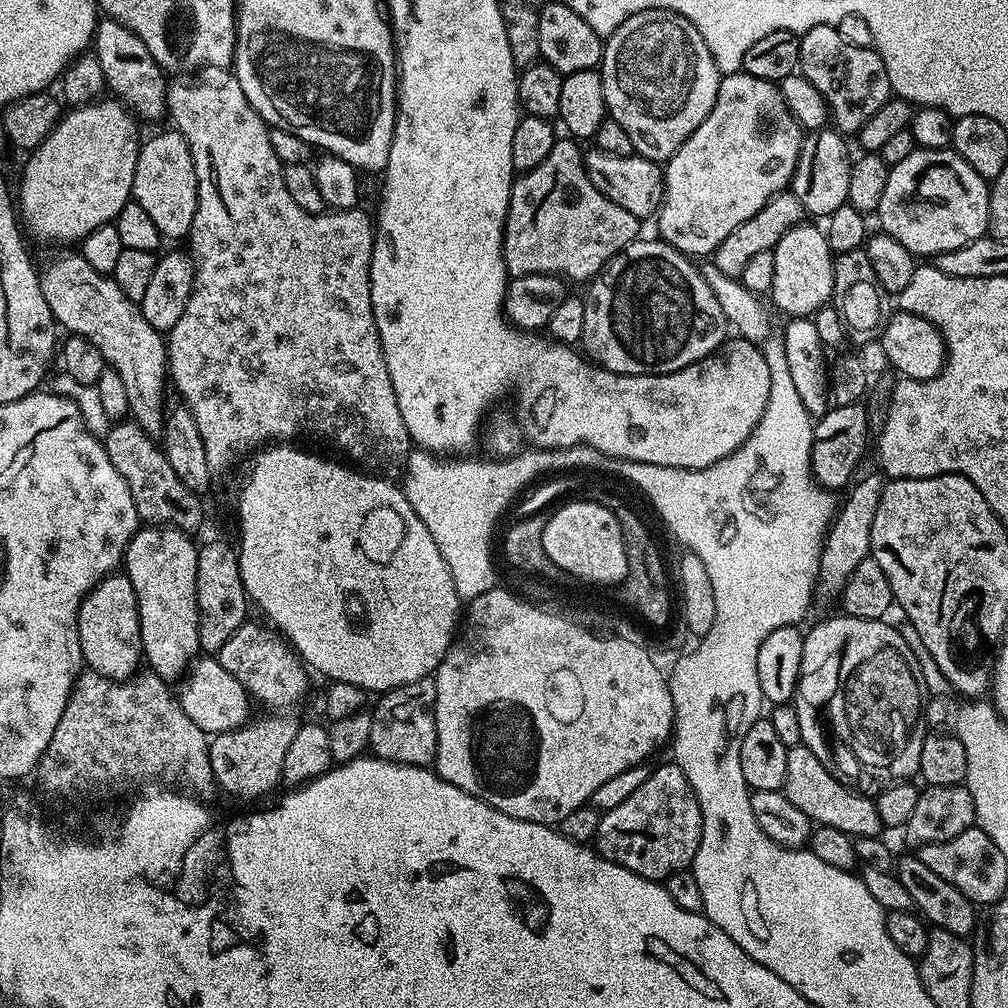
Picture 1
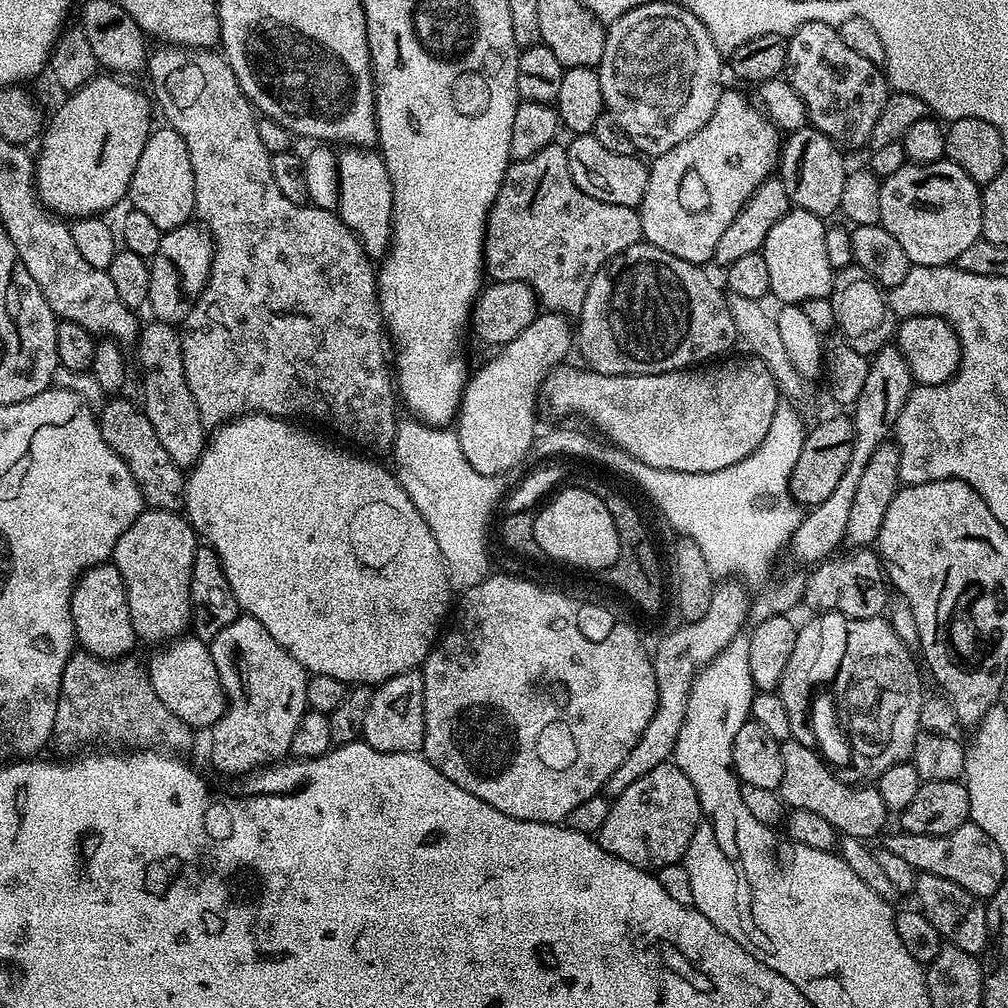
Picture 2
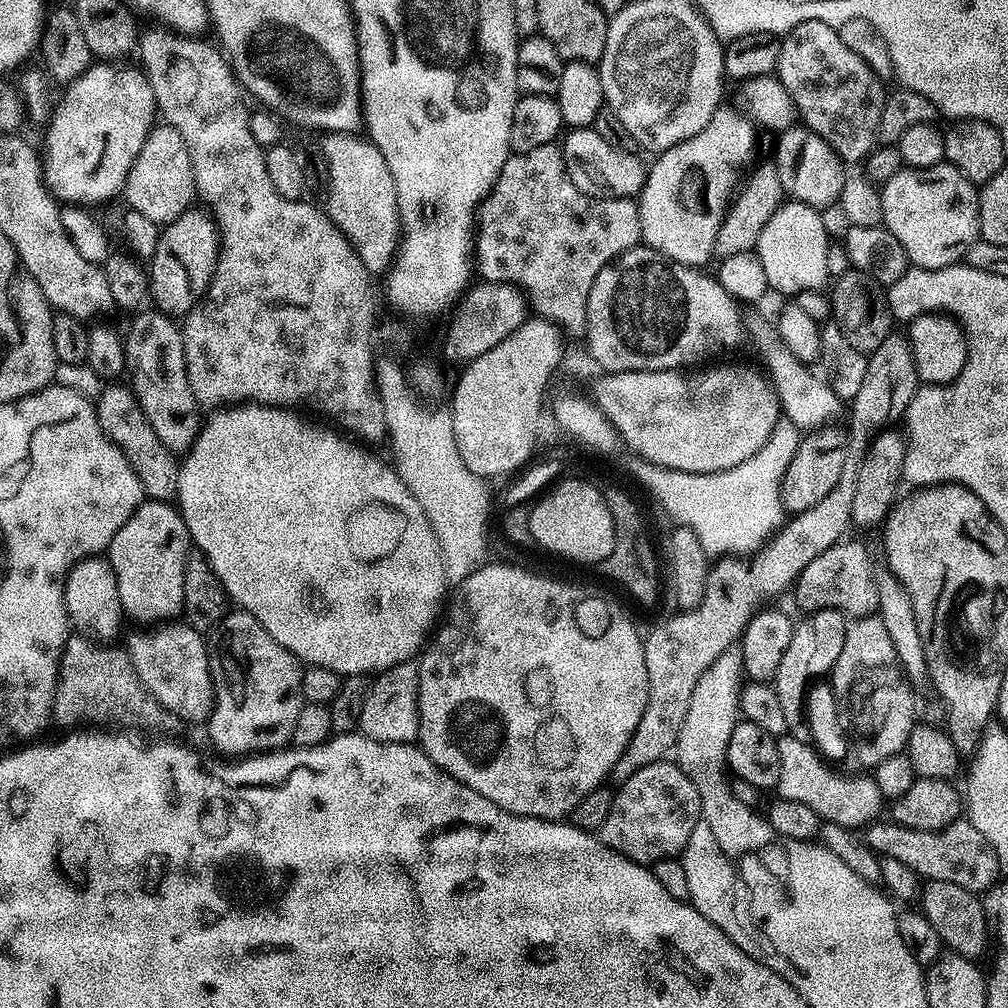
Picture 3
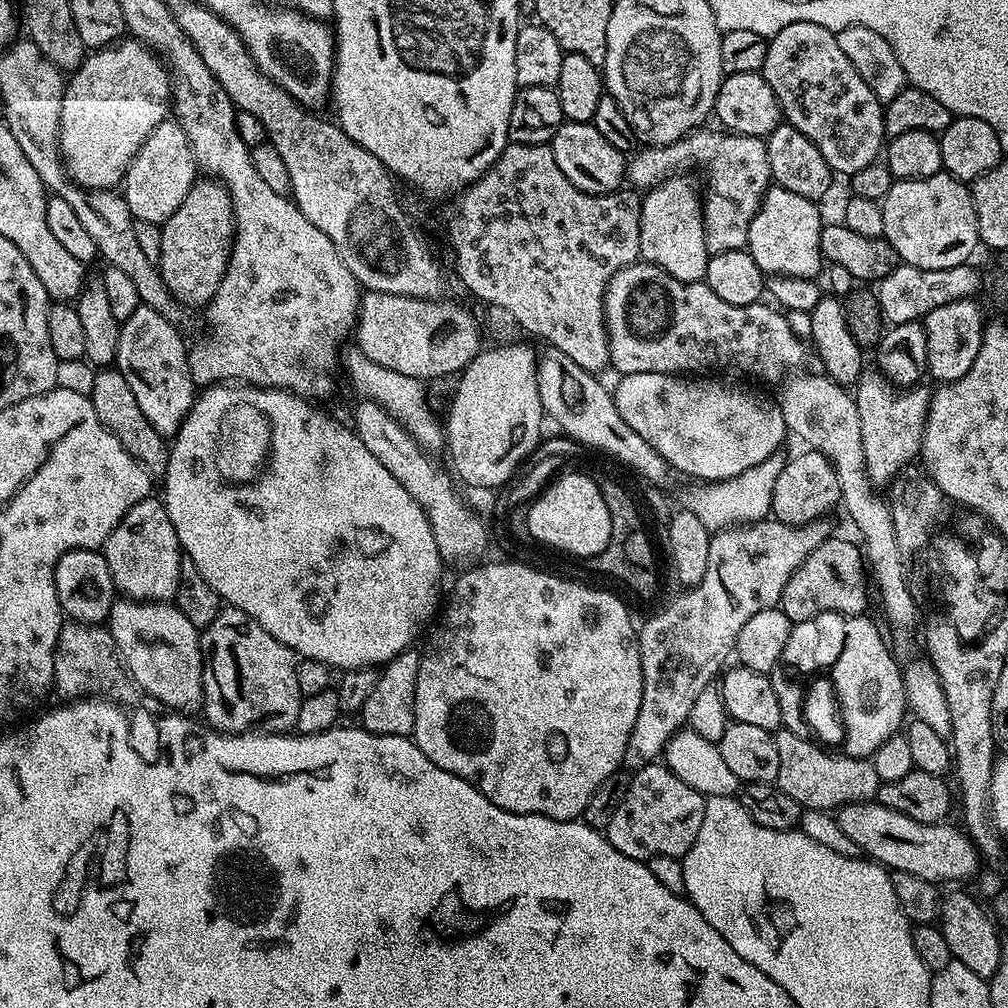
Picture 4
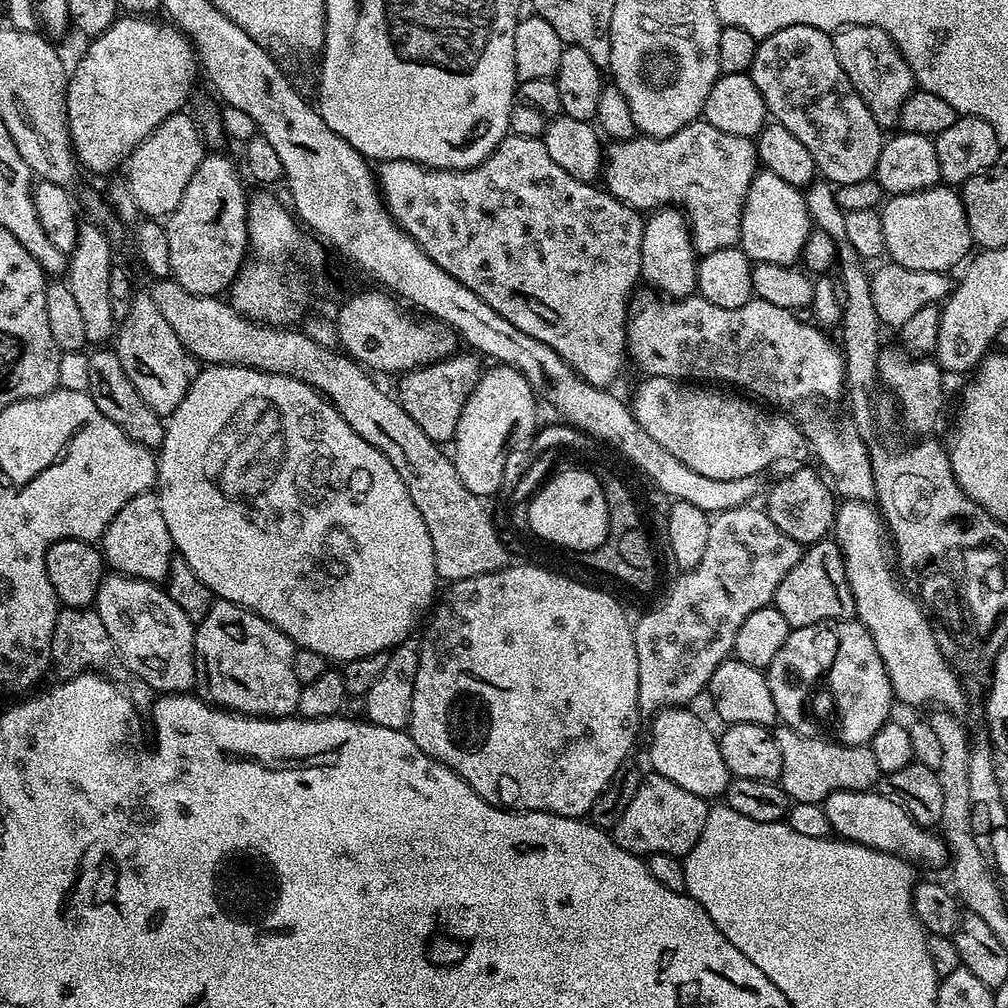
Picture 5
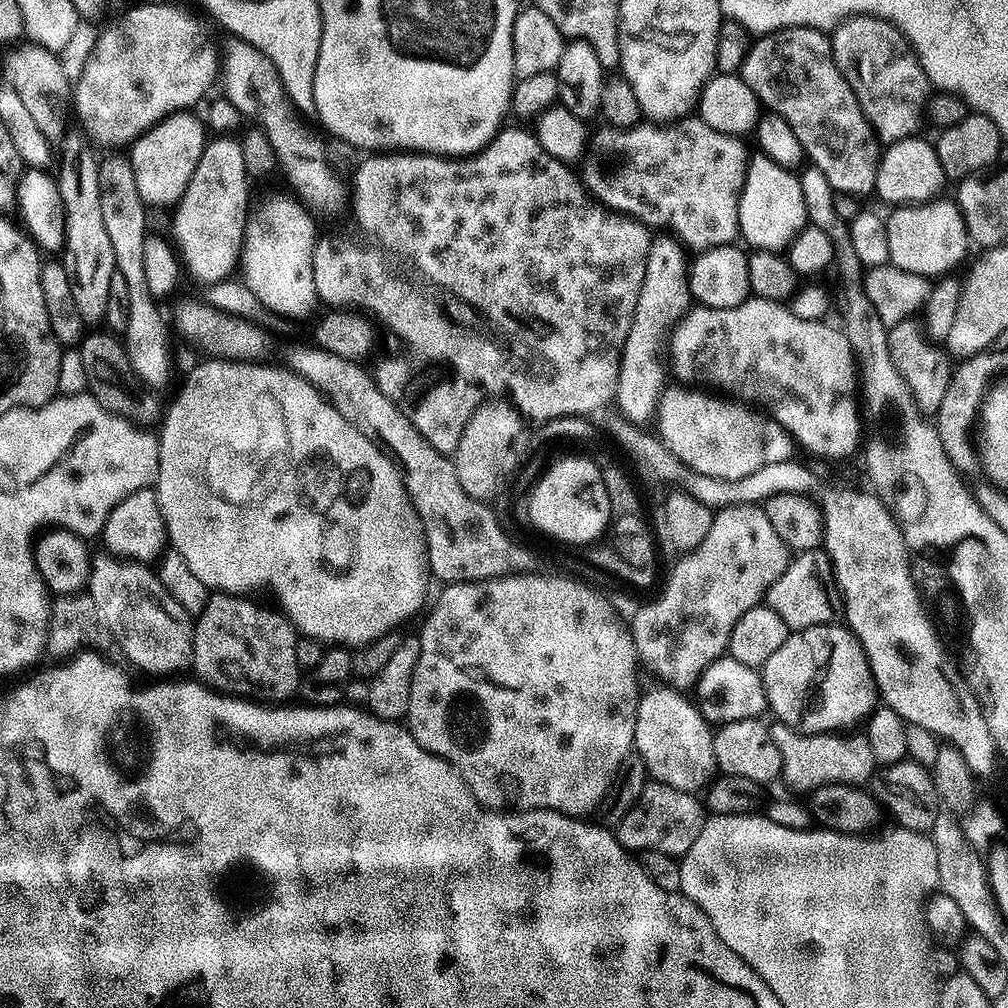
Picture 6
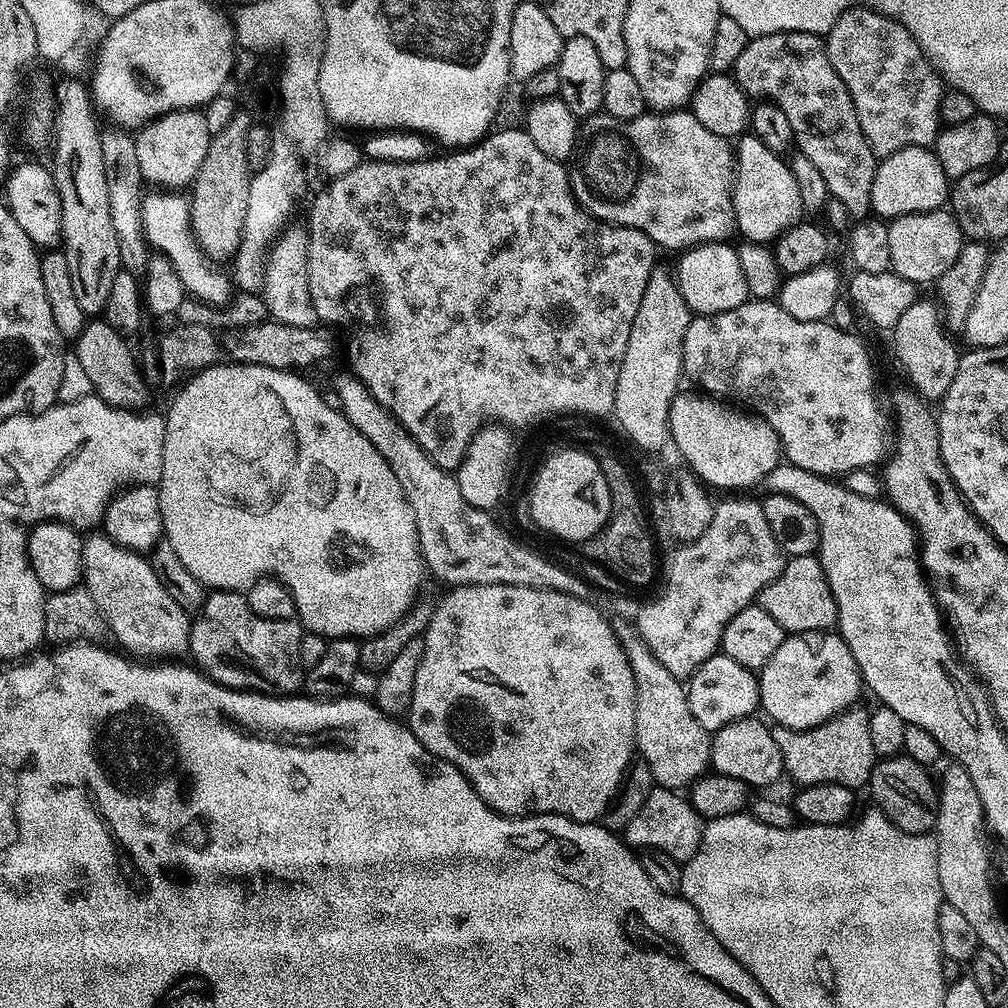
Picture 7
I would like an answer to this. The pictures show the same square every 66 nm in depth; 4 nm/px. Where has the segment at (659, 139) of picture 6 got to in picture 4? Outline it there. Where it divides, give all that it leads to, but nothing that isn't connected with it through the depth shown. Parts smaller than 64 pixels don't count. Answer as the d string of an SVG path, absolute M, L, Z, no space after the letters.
M727 130L704 131L689 132L678 142L667 146L641 147L627 161L626 180L636 190L655 188L669 175L671 164L688 164L692 156L705 160L708 163L708 185L702 188L704 241L706 250L717 256L730 250L747 249L750 222L754 222L754 214L758 214L760 201L768 193L773 179L768 145L761 137L738 136Z

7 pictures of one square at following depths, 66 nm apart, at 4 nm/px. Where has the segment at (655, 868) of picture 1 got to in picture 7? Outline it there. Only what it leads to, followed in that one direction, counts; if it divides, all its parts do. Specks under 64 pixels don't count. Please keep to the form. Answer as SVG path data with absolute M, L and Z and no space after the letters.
M653 786L648 795L639 801L636 813L628 820L622 831L622 839L629 848L639 850L653 848L666 850L670 858L681 862L695 854L704 833L705 821L694 810L691 799L687 795L670 788Z

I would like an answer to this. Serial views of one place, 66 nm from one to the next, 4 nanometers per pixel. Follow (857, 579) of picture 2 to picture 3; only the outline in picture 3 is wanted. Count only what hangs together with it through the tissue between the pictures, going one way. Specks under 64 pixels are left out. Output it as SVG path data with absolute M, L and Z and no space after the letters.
M845 538L839 544L822 550L806 570L796 579L796 604L804 614L813 612L843 612L849 618L873 615L878 609L877 569L872 568L868 552L856 540Z

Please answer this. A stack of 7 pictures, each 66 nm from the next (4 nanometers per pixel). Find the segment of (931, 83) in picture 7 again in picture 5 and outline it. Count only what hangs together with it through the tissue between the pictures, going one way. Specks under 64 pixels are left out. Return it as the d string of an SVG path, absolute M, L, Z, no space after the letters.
M850 24L847 28L837 28L832 36L834 54L838 54L838 62L842 62L842 70L846 70L846 78L854 82L854 90L866 102L868 109L876 116L881 129L897 123L902 102L917 87L914 74L906 62L906 58L898 50L898 46L886 34L886 30L878 30L878 26Z

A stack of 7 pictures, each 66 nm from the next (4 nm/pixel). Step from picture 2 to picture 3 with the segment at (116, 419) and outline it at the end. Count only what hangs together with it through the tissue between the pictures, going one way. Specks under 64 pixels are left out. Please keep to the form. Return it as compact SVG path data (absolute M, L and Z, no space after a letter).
M124 382L105 383L101 387L100 395L95 397L98 426L102 426L104 433L124 451L124 457L128 459L134 474L138 474L142 482L145 497L171 501L176 494L180 473L177 453L170 451L162 442L162 438L154 434L154 426L150 426L140 405L140 399L134 395L131 387L127 383L120 383Z

